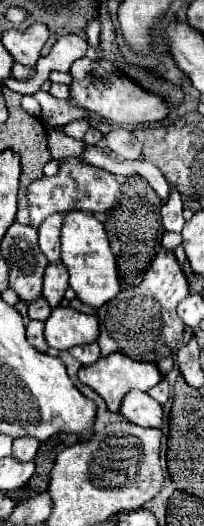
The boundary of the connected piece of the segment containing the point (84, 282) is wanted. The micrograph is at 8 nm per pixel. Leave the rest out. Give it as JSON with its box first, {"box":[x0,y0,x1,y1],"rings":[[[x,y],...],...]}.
{"box":[60,211,120,309],"rings":[[[68,211],[62,223],[60,243],[62,243],[62,263],[70,273],[70,287],[76,291],[76,297],[82,303],[98,309],[106,301],[114,299],[116,293],[120,293],[116,256],[110,251],[104,225],[92,213]]]}

